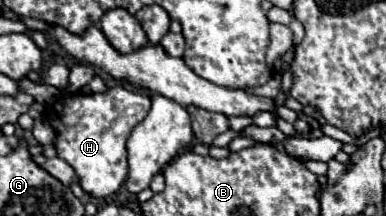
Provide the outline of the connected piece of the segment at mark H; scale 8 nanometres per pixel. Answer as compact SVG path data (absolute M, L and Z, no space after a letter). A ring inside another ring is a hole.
M111 86L97 94L71 94L55 102L47 110L47 118L57 132L55 146L59 156L77 170L81 188L95 196L115 194L127 178L127 148L125 142L131 130L147 116L151 108L149 96L125 90L123 86Z

